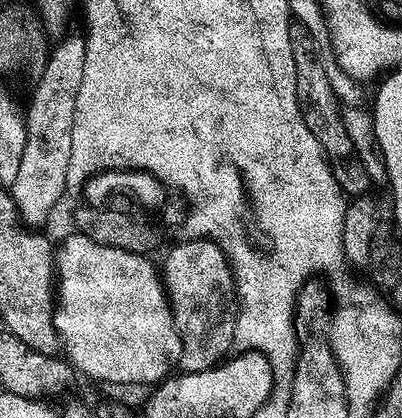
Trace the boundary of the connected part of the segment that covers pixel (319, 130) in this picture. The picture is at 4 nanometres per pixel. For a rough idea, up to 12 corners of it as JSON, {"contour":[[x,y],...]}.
{"contour":[[289,22],[296,96],[306,129],[345,196],[369,177],[306,25]]}

